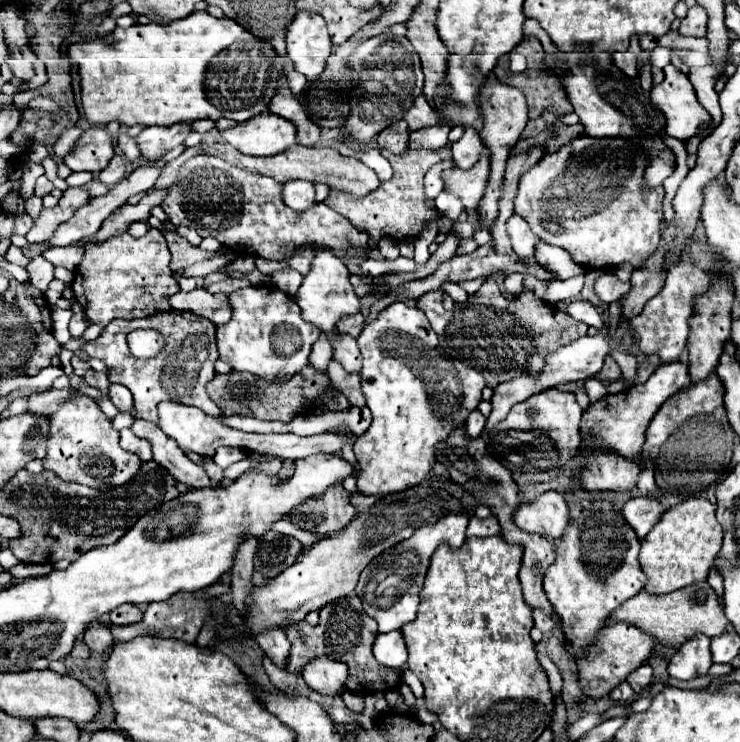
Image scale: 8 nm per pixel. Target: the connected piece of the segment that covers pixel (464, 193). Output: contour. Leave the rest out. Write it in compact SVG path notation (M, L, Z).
M485 150L479 158L479 162L471 168L471 170L447 170L443 172L443 180L445 180L445 190L459 196L463 206L467 210L473 210L479 206L487 182L489 182L489 172L491 172L491 156L489 150Z

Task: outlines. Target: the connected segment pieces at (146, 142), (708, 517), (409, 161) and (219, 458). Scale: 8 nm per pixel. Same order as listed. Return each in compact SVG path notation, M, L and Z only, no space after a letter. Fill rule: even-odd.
M175 124L175 126L153 126L153 128L143 128L143 132L137 136L137 146L149 162L161 160L169 150L175 146L181 146L185 138L191 132L191 124Z
M689 498L669 508L651 534L643 538L639 562L647 576L645 590L651 594L667 594L709 576L713 558L721 550L721 526L715 518L715 506L703 498Z
M381 150L381 154L391 162L395 174L389 182L383 182L377 190L373 190L371 194L357 198L353 194L345 194L341 190L331 188L329 196L325 200L327 206L331 206L335 212L343 214L351 224L355 224L361 230L369 232L369 246L377 248L377 242L385 236L393 238L393 240L403 240L403 238L415 238L429 222L437 220L441 214L439 210L431 208L427 204L427 196L423 190L423 176L427 174L427 170L441 162L439 154L435 150L405 150L403 154L395 156L389 150ZM335 198L343 198L343 200L335 200Z
M219 447L213 457L214 462L223 469L245 458L245 452L238 447Z

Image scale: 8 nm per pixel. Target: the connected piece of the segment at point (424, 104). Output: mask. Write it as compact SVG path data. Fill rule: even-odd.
M425 96L415 98L411 110L405 114L405 120L409 124L409 130L419 130L423 126L431 126L431 124L439 122L435 110L429 106L429 102L427 102Z

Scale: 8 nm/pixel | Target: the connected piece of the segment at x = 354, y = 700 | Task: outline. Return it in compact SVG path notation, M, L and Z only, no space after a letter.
M345 690L345 692L341 694L341 698L343 698L343 702L345 702L345 706L347 706L349 710L353 710L353 712L363 712L363 698L361 698L359 694L353 694L353 692Z

